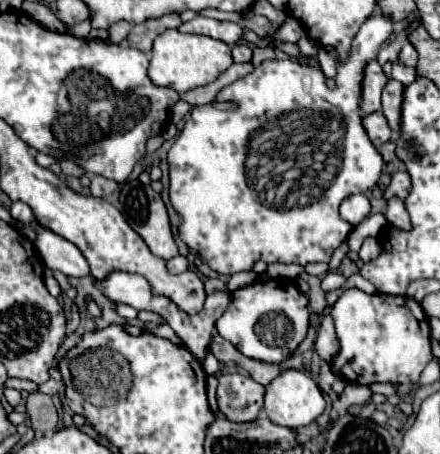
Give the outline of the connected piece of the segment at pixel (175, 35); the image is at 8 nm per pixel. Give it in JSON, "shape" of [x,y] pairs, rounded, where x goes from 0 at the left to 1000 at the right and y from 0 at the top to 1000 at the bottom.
{"shape":[[[395,62],[395,66],[368,70],[350,88],[336,167],[355,189],[386,189],[405,207],[418,207],[436,194],[477,185],[523,141],[527,141],[527,119],[523,119],[518,97],[486,88],[486,84],[473,84],[473,79],[455,79],[455,75],[418,75],[418,70],[405,70]]]}

